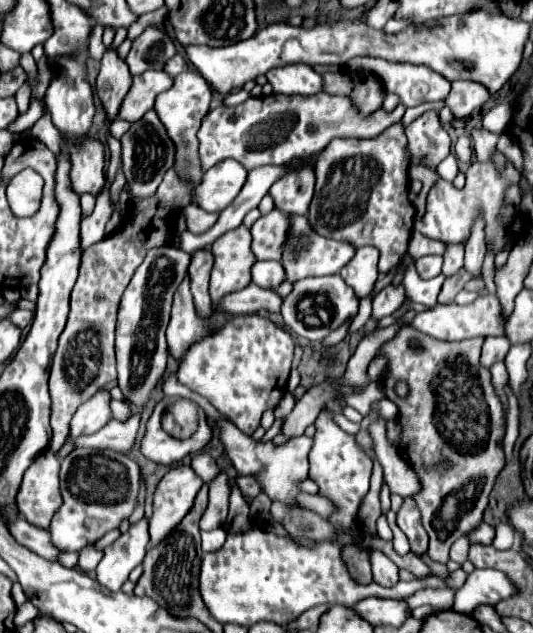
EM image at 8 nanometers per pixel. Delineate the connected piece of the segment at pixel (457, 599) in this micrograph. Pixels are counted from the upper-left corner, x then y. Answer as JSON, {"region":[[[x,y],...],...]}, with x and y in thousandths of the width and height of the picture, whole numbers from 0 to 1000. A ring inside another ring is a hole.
{"region":[[[889,899],[867,930],[852,940],[852,959],[863,968],[889,965],[893,956],[916,953],[931,956],[934,949],[957,943],[968,937],[968,927],[957,921],[957,915],[946,905],[934,905],[931,899]]]}

